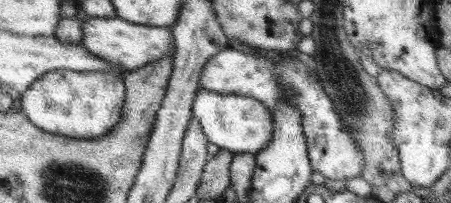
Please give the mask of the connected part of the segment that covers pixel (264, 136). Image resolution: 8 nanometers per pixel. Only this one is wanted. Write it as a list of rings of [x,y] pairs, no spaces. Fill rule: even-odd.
[[[197,89],[192,116],[200,123],[209,142],[220,149],[236,153],[256,154],[272,140],[273,113],[258,99],[238,93],[215,93]]]

